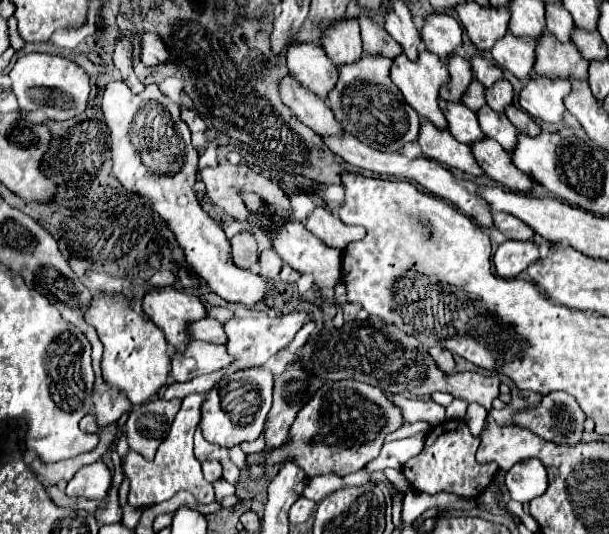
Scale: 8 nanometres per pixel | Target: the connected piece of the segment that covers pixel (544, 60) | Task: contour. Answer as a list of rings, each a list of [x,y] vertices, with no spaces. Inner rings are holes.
[[[544,31],[536,39],[536,59],[534,73],[536,75],[562,75],[564,79],[588,77],[588,61],[580,55],[572,41],[562,43],[550,31]]]

